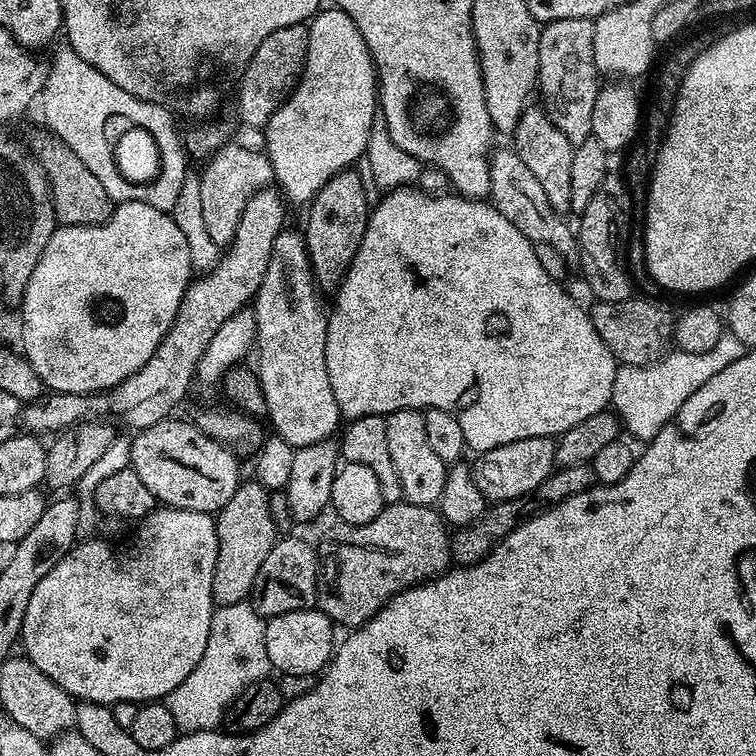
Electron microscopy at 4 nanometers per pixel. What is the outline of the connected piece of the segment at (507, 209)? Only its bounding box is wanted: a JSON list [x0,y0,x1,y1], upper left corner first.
[488,147,577,258]

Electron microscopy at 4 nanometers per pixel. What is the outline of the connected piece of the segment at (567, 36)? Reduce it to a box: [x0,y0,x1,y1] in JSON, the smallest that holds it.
[538,18,602,146]

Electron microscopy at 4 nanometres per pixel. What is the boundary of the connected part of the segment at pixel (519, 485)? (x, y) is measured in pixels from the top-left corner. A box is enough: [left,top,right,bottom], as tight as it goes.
[472,436,557,502]

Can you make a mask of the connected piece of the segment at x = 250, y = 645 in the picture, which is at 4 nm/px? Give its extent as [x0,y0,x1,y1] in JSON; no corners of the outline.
[166,603,273,733]

